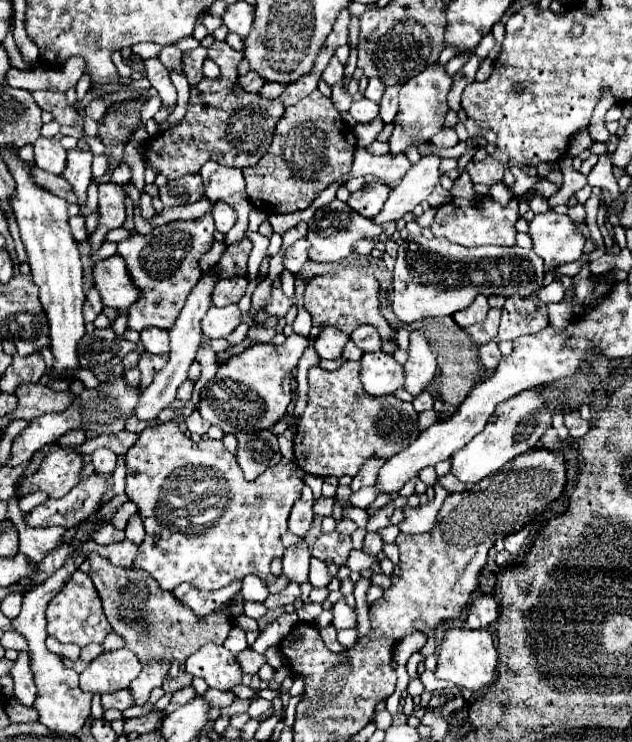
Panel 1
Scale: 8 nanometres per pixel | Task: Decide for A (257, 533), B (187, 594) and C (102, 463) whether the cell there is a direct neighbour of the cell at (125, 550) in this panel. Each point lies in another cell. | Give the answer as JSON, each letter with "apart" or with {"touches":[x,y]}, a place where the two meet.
{"A":{"touches":[135,557]},"B":"apart","C":"apart"}

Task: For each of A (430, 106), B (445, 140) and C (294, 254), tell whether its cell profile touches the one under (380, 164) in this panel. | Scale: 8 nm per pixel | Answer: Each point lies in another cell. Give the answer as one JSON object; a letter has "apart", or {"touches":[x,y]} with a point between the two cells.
{"A":{"touches":[395,155]},"B":"apart","C":"apart"}

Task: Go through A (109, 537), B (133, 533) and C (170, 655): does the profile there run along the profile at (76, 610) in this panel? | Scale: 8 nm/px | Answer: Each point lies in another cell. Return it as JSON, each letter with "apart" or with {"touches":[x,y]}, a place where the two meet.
{"A":"apart","B":"apart","C":{"touches":[101,602]}}

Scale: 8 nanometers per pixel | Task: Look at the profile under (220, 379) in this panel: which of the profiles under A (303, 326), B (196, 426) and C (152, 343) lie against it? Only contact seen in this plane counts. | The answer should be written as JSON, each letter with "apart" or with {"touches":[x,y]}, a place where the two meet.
{"A":{"touches":[300,335]},"B":{"touches":[202,417]},"C":"apart"}

